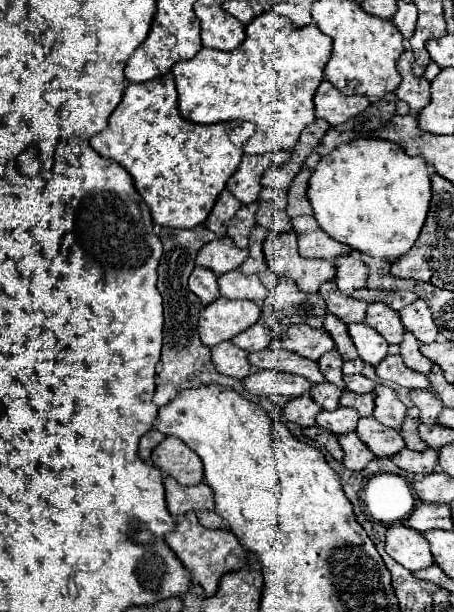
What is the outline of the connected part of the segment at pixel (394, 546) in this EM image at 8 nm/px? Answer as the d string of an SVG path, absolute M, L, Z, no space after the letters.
M403 524L387 528L385 552L411 572L429 568L433 564L433 554L425 542L425 536Z

